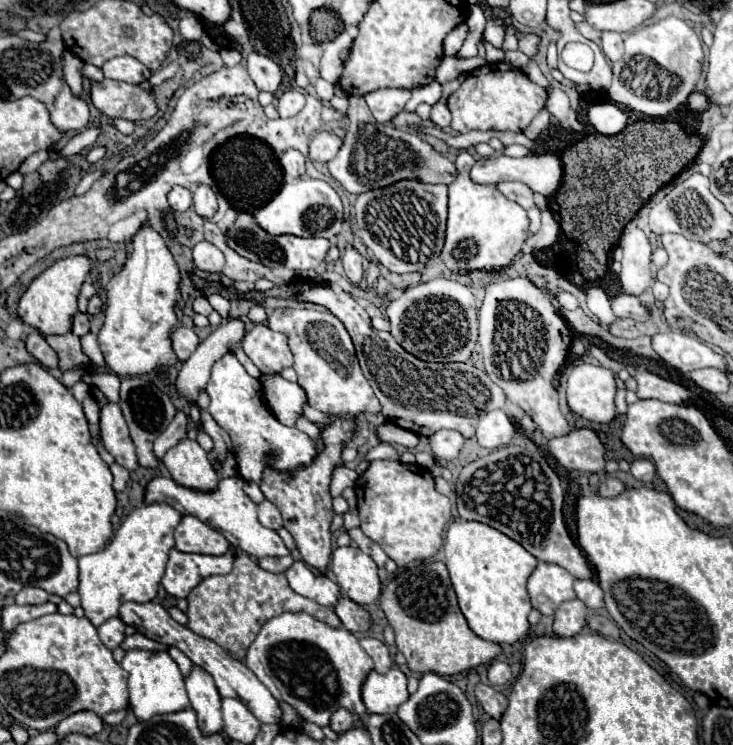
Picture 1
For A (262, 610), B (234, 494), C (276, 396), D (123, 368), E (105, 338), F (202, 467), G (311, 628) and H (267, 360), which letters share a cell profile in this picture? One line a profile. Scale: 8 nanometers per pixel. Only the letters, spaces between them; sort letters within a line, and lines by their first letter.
A
B
C
D E
F
G
H

